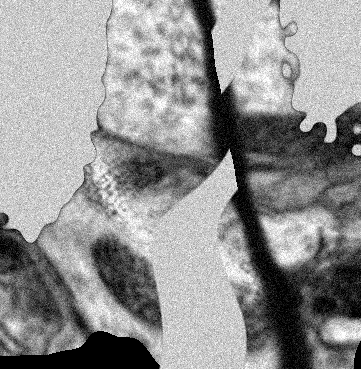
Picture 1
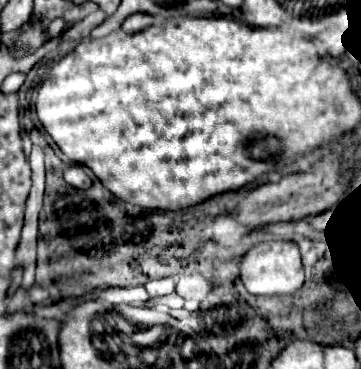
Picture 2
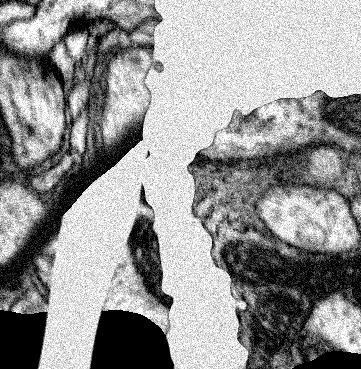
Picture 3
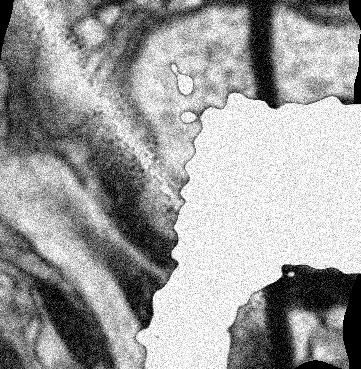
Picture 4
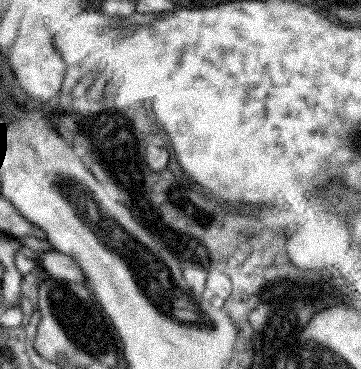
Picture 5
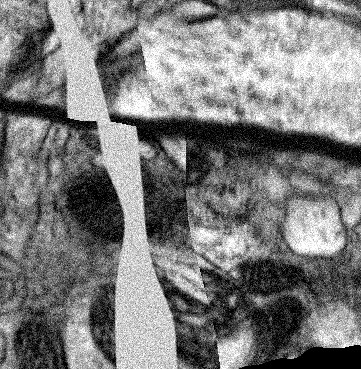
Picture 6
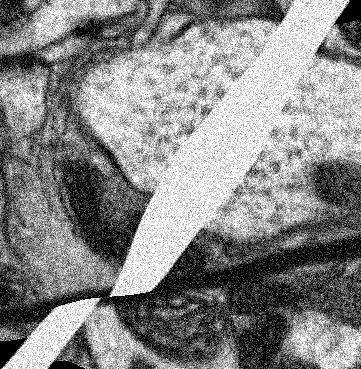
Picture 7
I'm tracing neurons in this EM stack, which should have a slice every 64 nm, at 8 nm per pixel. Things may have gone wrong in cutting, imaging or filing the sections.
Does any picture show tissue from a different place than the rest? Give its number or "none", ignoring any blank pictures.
none

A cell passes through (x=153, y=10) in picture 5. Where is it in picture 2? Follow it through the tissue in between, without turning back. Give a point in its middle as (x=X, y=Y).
(x=135, y=22)

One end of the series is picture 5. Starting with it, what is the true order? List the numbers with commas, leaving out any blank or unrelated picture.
5, 4, 3, 1, 7, 6, 2

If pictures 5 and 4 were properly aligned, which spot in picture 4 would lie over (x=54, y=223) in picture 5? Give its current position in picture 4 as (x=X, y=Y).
(x=38, y=235)

